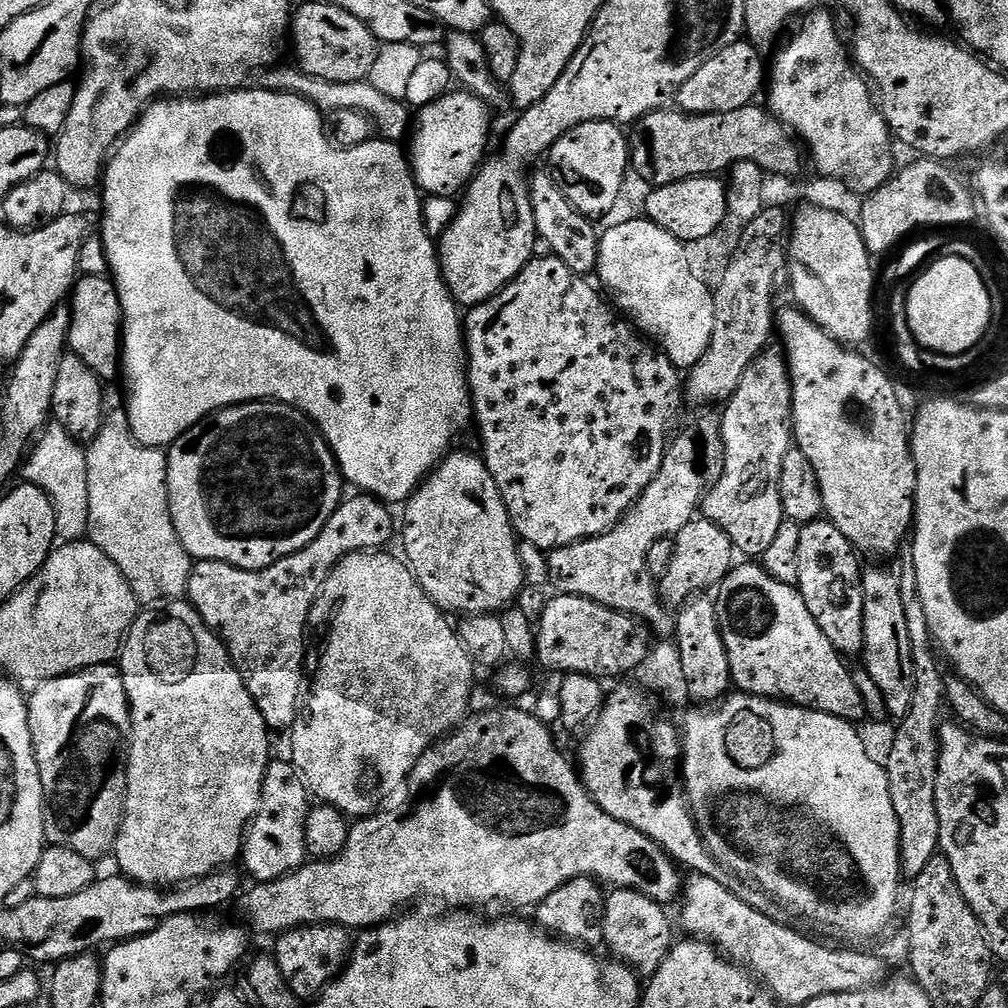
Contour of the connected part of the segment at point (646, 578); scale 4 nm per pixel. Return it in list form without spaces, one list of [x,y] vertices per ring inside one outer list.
[[[712,410],[701,411],[704,413],[693,424],[686,425],[677,440],[675,437],[669,443],[654,482],[646,486],[632,508],[610,531],[547,553],[548,576],[557,593],[590,598],[610,610],[635,617],[647,625],[653,637],[671,637],[675,633],[676,621],[658,595],[657,581],[646,566],[646,554],[650,554],[650,546],[654,546],[658,538],[674,538],[682,526],[697,519],[704,493],[713,488],[722,474],[724,443],[720,416],[708,411]]]

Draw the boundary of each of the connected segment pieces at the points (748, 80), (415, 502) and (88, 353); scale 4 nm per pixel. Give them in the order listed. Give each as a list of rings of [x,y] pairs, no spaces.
[[[737,42],[734,44],[731,44],[730,46],[726,46],[721,52],[715,52],[713,56],[710,57],[710,59],[707,60],[706,63],[702,65],[698,71],[695,72],[694,75],[692,75],[687,82],[685,82],[678,91],[676,91],[676,95],[674,97],[674,104],[677,109],[681,112],[690,112],[694,116],[701,116],[702,114],[718,114],[719,112],[729,112],[730,110],[738,110],[742,106],[746,106],[747,104],[753,103],[757,98],[756,95],[761,95],[762,92],[762,85],[765,83],[766,80],[766,64],[764,61],[764,64],[762,61],[760,61],[760,56],[756,52],[757,49],[753,47],[751,43],[748,42]]]
[[[449,451],[432,470],[432,475],[421,482],[416,493],[403,505],[404,552],[406,561],[422,590],[445,613],[460,612],[465,616],[499,614],[515,605],[526,583],[524,564],[516,549],[518,537],[510,522],[510,514],[502,502],[502,494],[485,466],[483,459],[472,452]]]
[[[80,276],[70,293],[70,330],[68,348],[100,380],[111,382],[122,372],[122,321],[124,315],[120,309],[120,299],[116,285],[108,276]]]

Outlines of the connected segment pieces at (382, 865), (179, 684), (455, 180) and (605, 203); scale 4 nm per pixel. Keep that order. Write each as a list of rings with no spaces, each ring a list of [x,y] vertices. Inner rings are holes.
[[[496,708],[493,712],[480,712],[477,716],[469,715],[455,731],[437,740],[431,748],[424,751],[422,758],[418,758],[414,770],[408,775],[406,788],[407,792],[409,791],[409,800],[405,802],[404,808],[396,808],[393,812],[381,810],[357,819],[348,829],[346,846],[331,860],[305,862],[301,868],[286,874],[280,880],[271,880],[265,884],[253,883],[251,885],[253,888],[248,893],[245,891],[238,900],[241,914],[248,919],[247,927],[253,933],[254,931],[272,932],[271,934],[289,932],[291,928],[306,928],[310,924],[341,924],[343,928],[349,930],[367,930],[388,923],[401,910],[412,906],[407,904],[412,904],[423,896],[428,900],[445,900],[446,903],[452,904],[448,906],[475,906],[480,909],[487,904],[505,904],[508,908],[532,910],[550,894],[554,894],[558,886],[570,882],[575,876],[590,876],[593,880],[599,880],[601,885],[612,888],[632,888],[635,892],[646,894],[646,898],[659,904],[671,906],[674,903],[675,905],[682,896],[682,876],[680,880],[682,872],[676,861],[650,838],[646,838],[646,834],[626,826],[626,822],[618,822],[618,818],[610,818],[606,810],[602,810],[592,801],[574,764],[572,769],[571,762],[560,753],[560,748],[556,745],[556,740],[548,728],[551,727],[541,720],[539,715],[532,713],[531,716],[520,708]]]
[[[168,602],[163,606],[152,606],[149,612],[141,611],[132,623],[132,628],[124,638],[118,657],[120,676],[124,679],[128,705],[132,711],[132,734],[128,745],[128,789],[124,795],[124,816],[120,819],[120,833],[116,836],[114,857],[121,873],[137,884],[150,884],[153,888],[171,890],[191,880],[202,878],[211,872],[221,871],[225,866],[241,859],[244,846],[244,833],[260,805],[262,782],[270,763],[268,756],[268,723],[262,718],[242,674],[234,666],[224,648],[224,643],[202,622],[196,609],[187,602]]]
[[[455,89],[419,109],[408,145],[409,164],[416,185],[431,196],[455,197],[461,193],[487,155],[493,109],[467,89]]]
[[[608,120],[582,123],[564,134],[546,153],[546,161],[550,164],[548,172],[553,180],[573,207],[588,219],[599,219],[612,209],[622,180],[630,171],[630,140],[626,132],[624,136],[624,132],[625,129],[621,125],[612,124]]]

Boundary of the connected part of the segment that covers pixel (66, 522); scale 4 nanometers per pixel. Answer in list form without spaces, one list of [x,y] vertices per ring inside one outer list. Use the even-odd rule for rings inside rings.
[[[60,424],[47,425],[37,437],[24,466],[25,479],[32,484],[38,484],[52,500],[55,510],[55,530],[57,537],[64,542],[81,540],[87,535],[89,522],[89,476],[86,466],[87,453],[81,443],[69,434]]]

